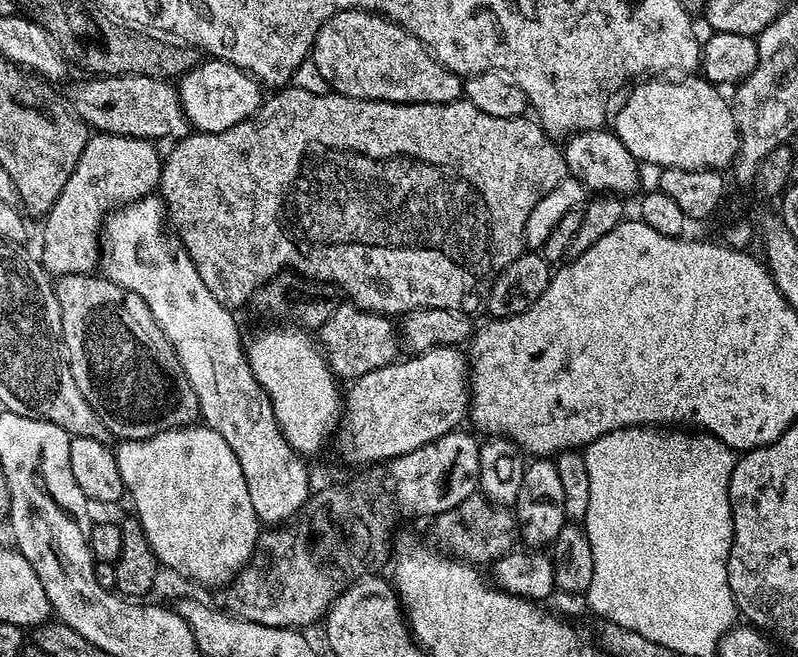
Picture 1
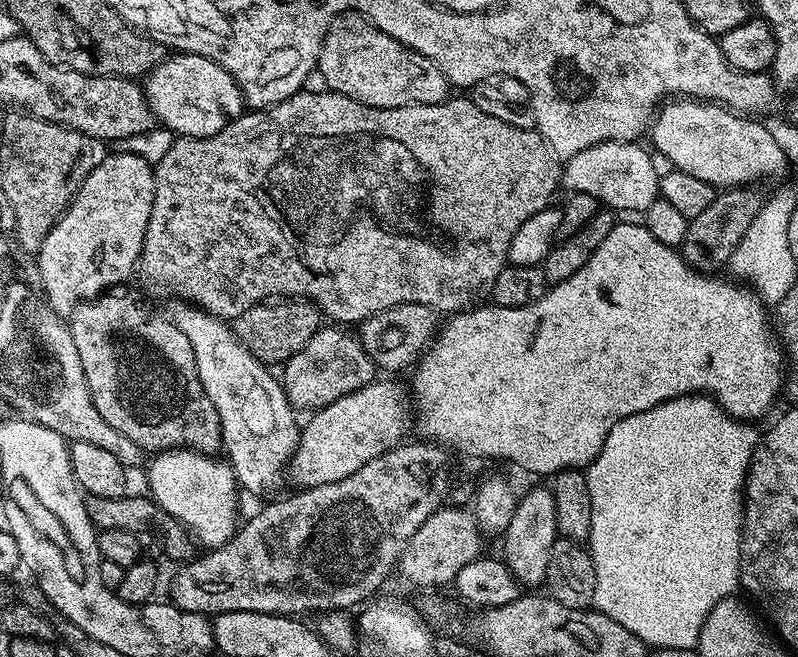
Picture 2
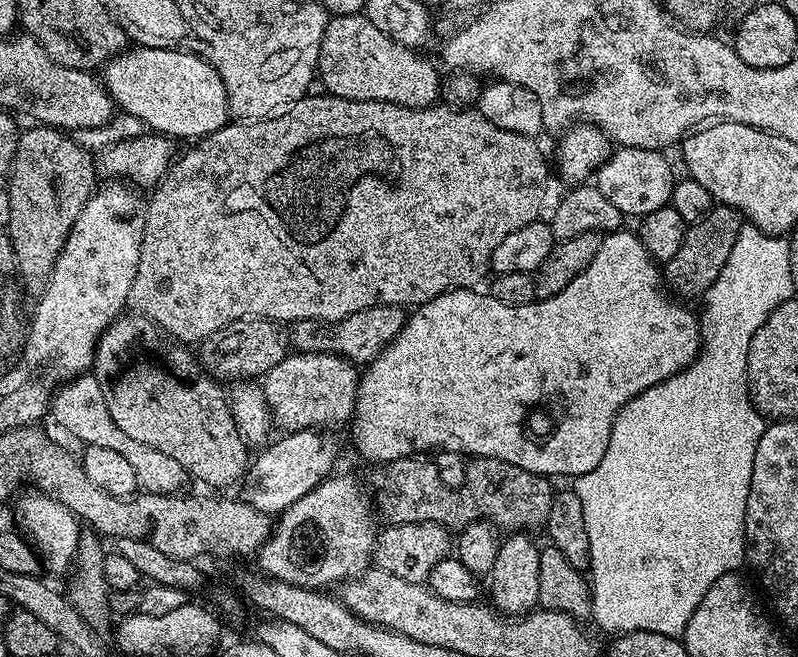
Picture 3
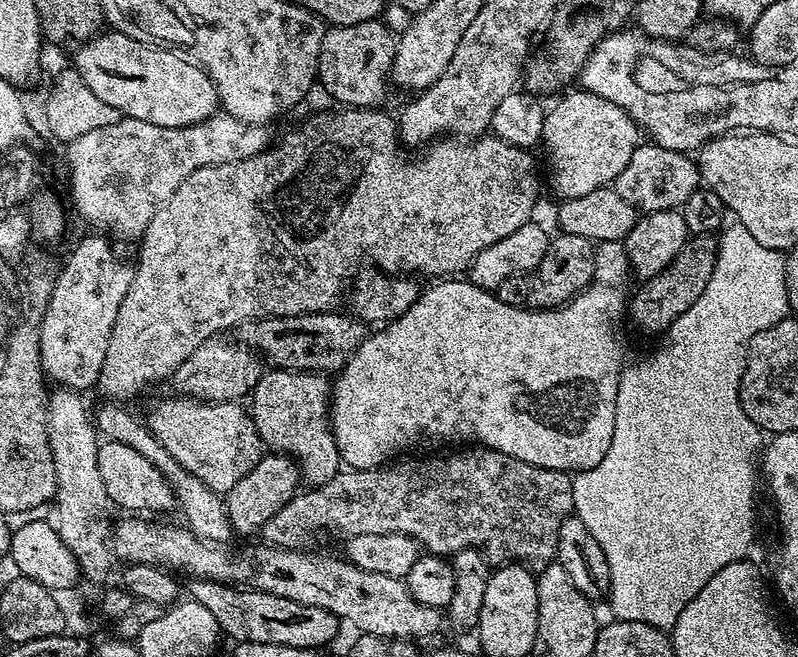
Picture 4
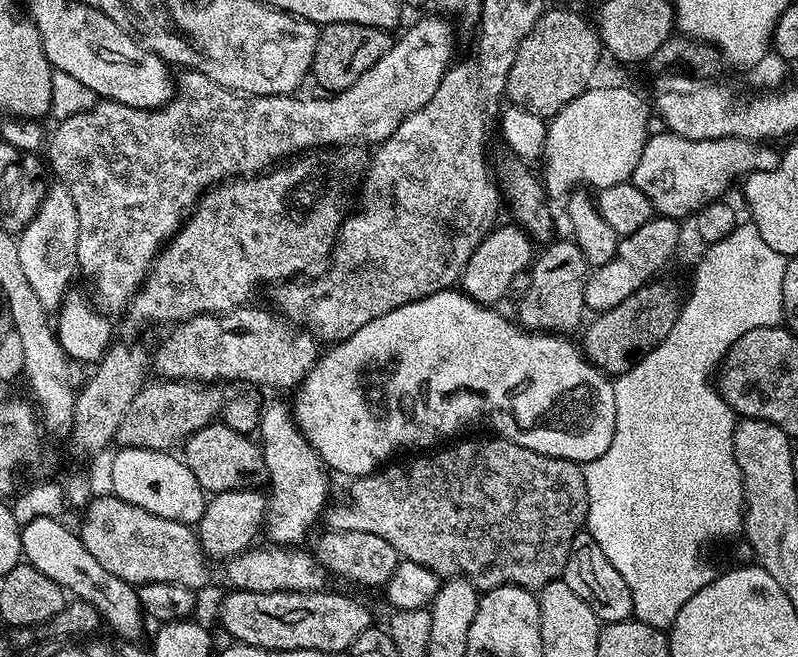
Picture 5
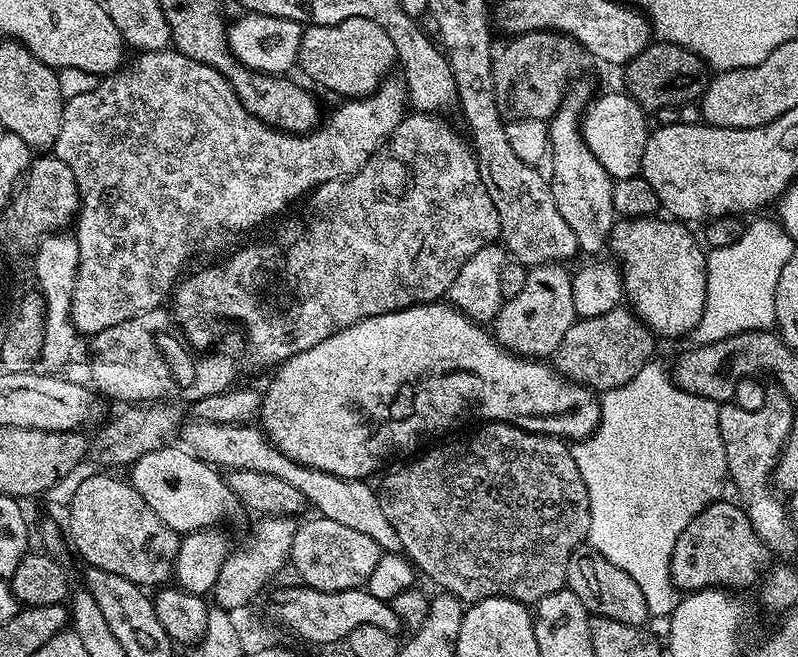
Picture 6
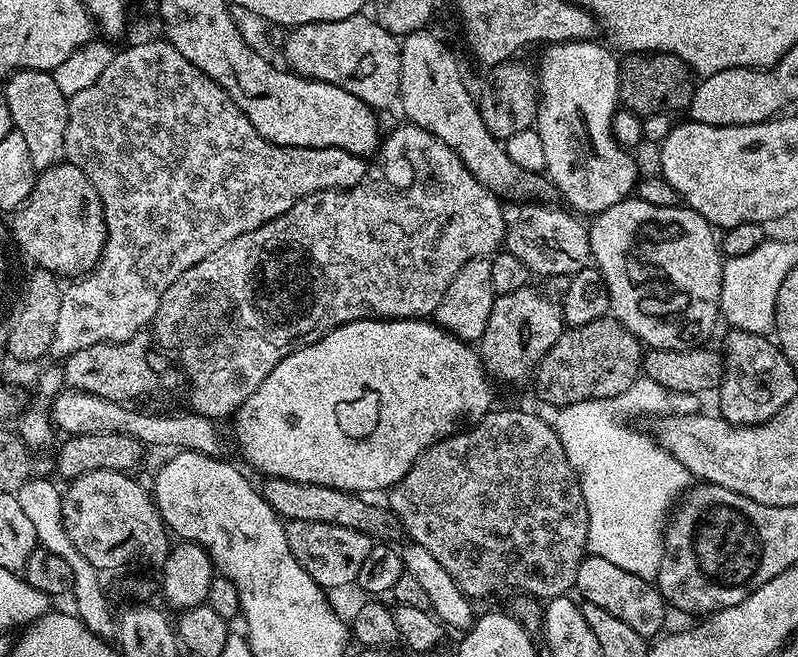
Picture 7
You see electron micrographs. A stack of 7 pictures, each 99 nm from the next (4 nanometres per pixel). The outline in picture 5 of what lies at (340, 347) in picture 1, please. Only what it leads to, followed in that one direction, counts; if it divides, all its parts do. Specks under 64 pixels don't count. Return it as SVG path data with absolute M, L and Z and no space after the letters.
M272 400L260 409L260 422L258 429L258 443L260 452L264 456L264 471L266 480L272 483L272 492L268 496L268 509L264 515L263 531L268 532L267 539L273 544L296 546L301 543L300 539L308 532L308 527L321 517L322 511L329 503L328 476L329 469L326 467L320 455L314 450L314 446L300 433L300 427L296 424L291 407L280 400Z

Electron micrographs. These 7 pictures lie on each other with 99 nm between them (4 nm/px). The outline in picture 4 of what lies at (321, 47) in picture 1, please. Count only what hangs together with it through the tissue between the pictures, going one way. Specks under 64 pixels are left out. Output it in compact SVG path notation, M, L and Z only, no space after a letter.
M379 19L329 27L322 38L316 67L319 87L324 87L340 106L371 108L379 105L384 91L390 88L396 42L397 37Z

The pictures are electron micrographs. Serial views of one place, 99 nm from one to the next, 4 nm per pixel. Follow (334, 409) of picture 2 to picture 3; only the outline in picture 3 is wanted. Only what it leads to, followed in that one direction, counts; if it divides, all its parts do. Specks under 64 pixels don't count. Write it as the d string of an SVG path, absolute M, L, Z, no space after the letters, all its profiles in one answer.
M309 430L281 435L281 440L273 439L249 463L242 480L244 501L259 512L279 514L294 506L298 498L313 492L323 480L333 475L335 469L332 467L336 464L336 444L328 436L331 435L320 430Z

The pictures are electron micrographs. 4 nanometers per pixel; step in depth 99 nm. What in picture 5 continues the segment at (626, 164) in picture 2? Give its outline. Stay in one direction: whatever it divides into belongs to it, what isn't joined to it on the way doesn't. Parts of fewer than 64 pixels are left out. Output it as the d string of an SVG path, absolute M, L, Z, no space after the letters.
M660 130L657 136L656 133L649 135L630 183L650 198L653 209L659 215L688 218L710 201L723 197L732 180L739 181L750 172L774 167L778 156L768 148L771 147L734 136L695 140Z

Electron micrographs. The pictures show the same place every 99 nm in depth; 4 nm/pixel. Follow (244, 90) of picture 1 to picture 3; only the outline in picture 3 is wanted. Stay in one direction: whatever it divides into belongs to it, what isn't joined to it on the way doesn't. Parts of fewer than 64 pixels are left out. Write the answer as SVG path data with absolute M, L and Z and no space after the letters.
M132 46L113 56L103 65L103 72L102 83L112 95L113 105L138 118L153 133L192 142L229 123L226 86L218 70L193 52Z

